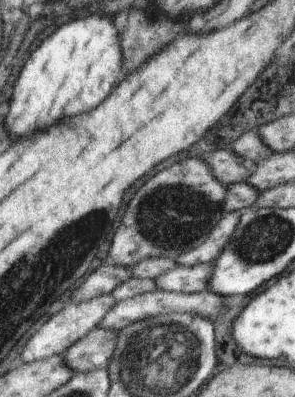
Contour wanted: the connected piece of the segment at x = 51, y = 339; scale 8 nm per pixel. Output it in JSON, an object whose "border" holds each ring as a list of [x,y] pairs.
{"border":[[[104,294],[88,301],[74,302],[64,306],[56,315],[53,315],[26,344],[21,358],[26,363],[32,363],[44,358],[64,354],[65,351],[82,339],[87,333],[100,325],[104,316],[118,302],[110,294]]]}

